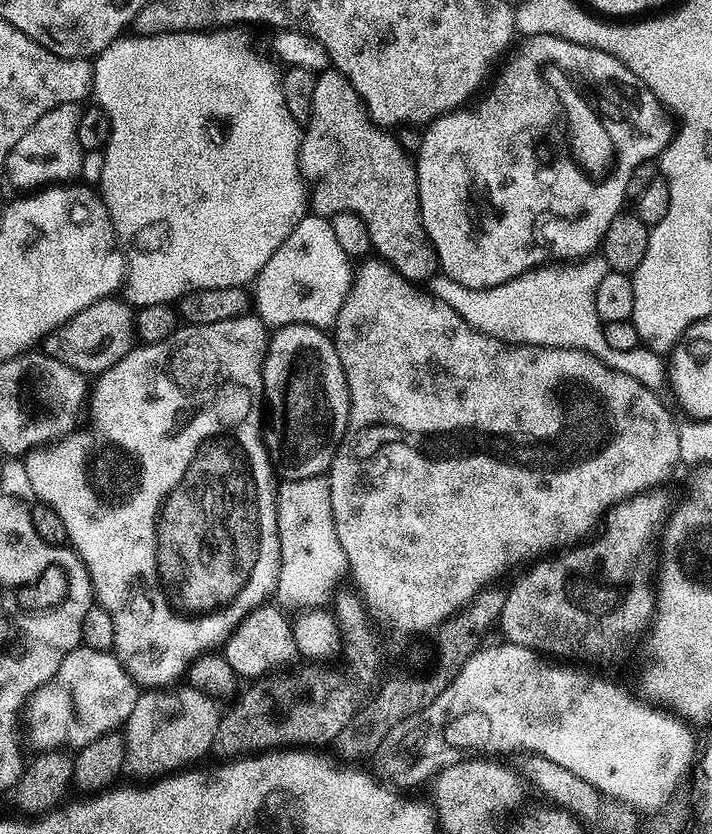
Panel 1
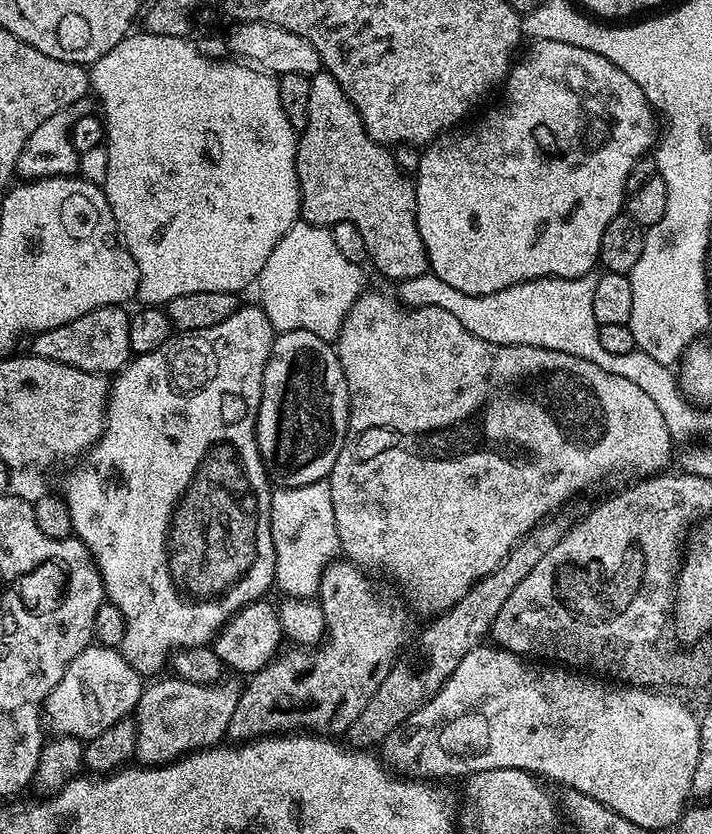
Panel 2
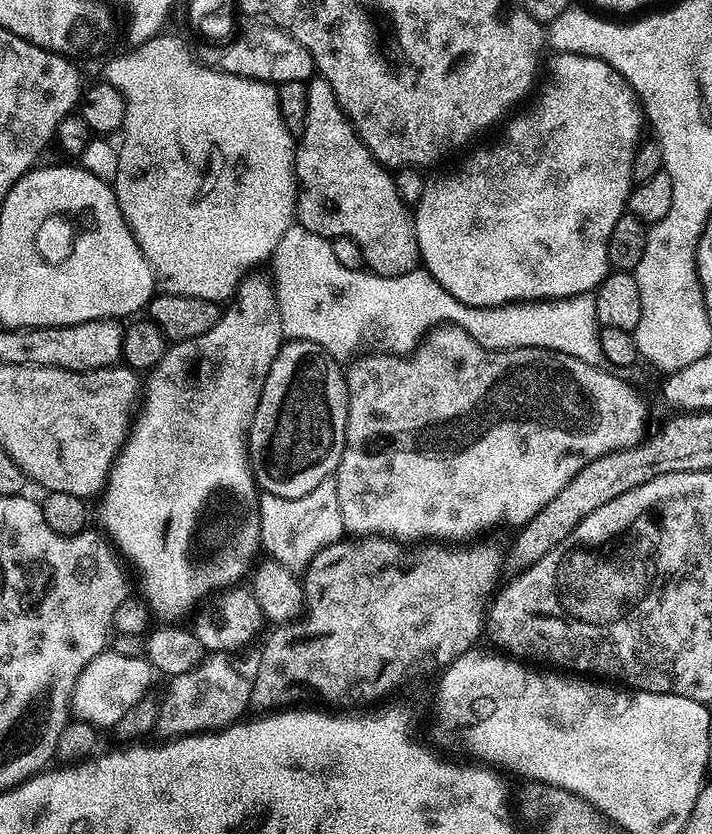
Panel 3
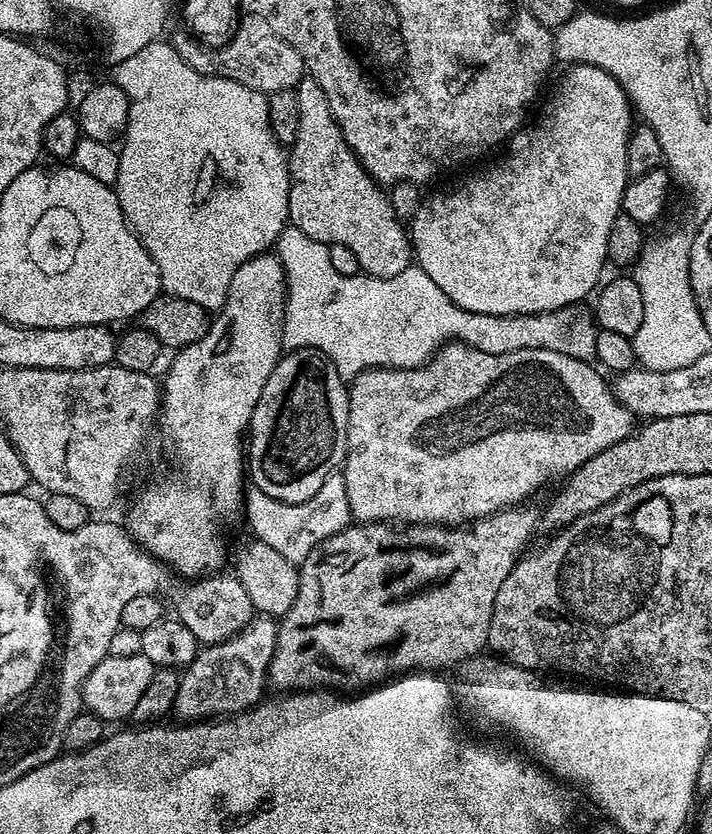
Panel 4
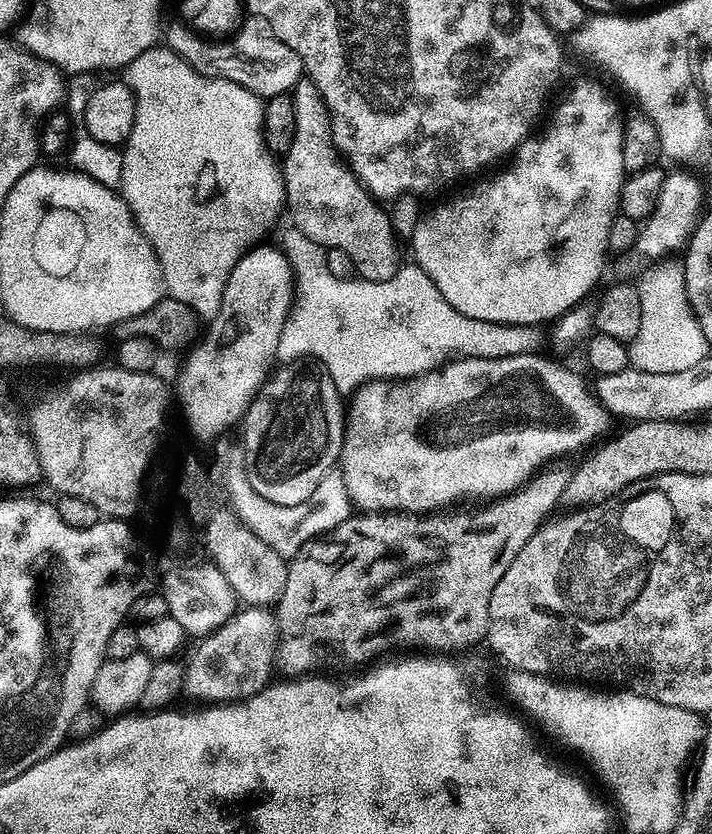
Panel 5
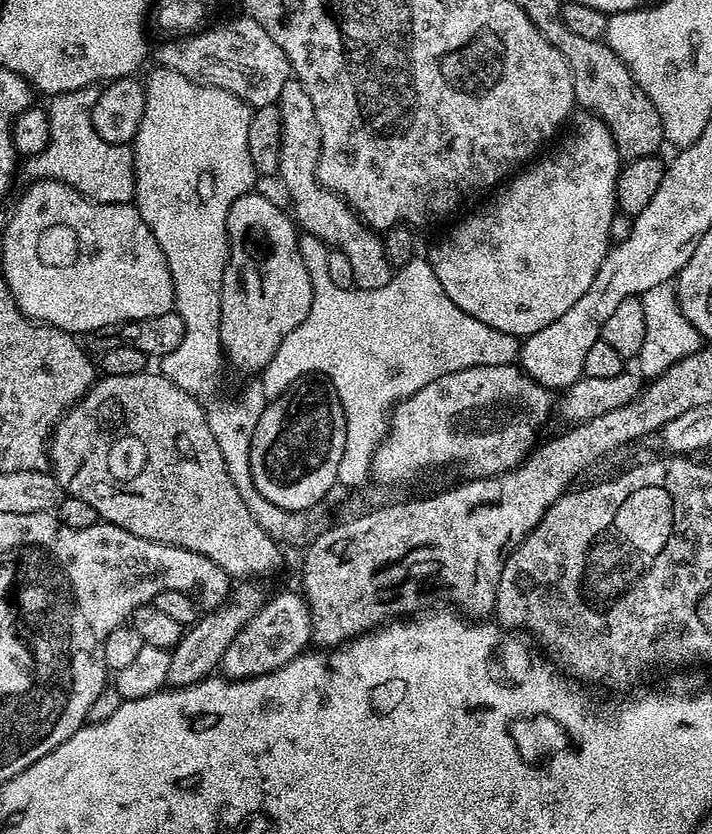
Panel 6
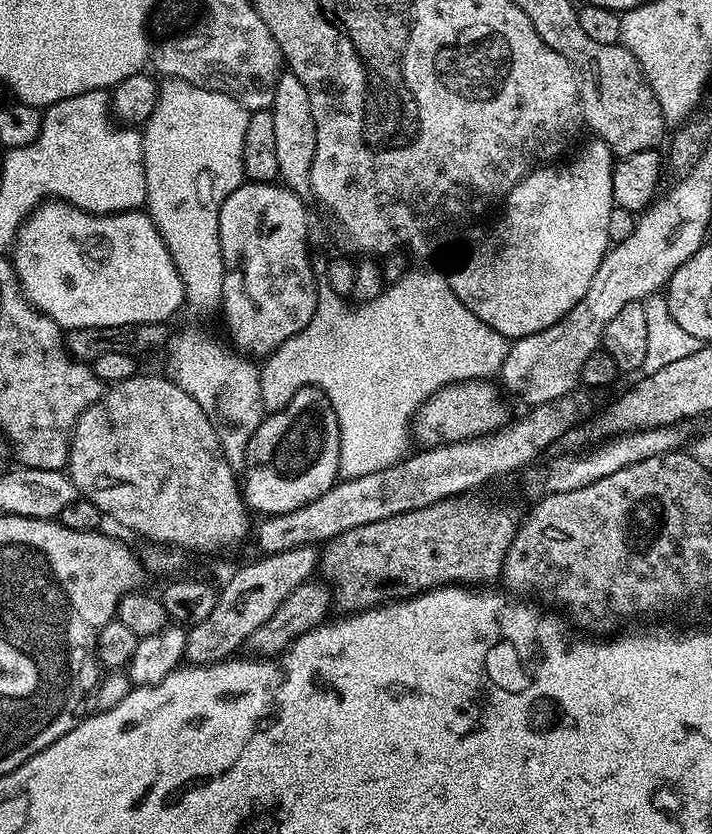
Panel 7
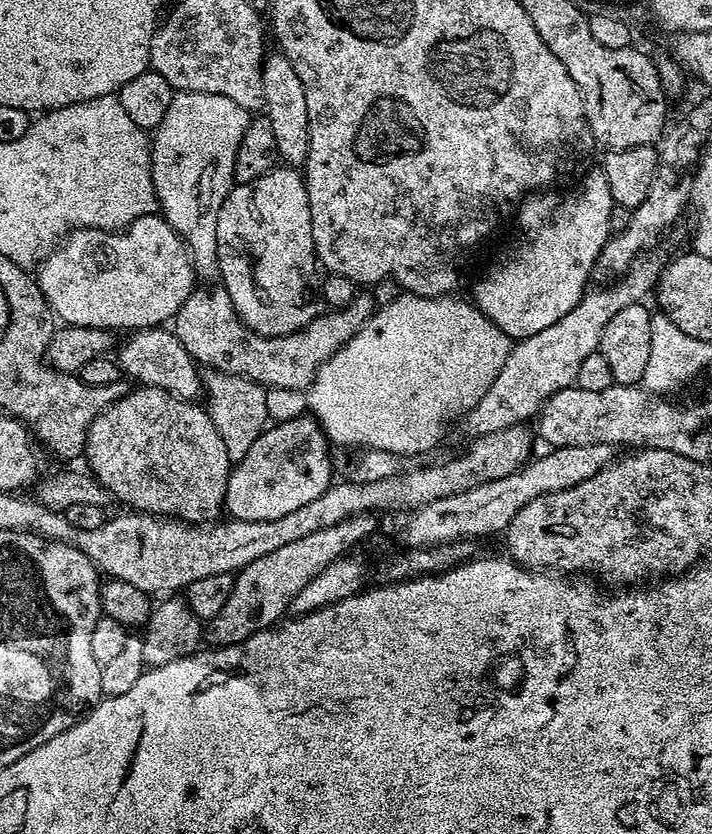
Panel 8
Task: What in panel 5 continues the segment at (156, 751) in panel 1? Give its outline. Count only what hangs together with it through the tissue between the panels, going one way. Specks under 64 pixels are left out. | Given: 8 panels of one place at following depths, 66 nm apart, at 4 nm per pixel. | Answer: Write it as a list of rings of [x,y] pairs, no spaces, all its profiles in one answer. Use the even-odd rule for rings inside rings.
[[[248,606],[237,611],[212,635],[199,641],[200,649],[193,654],[192,661],[187,661],[186,664],[184,692],[198,696],[202,702],[235,702],[247,699],[268,687],[273,679],[272,667],[278,664],[278,649],[282,644],[279,627],[281,625],[278,623],[277,613],[271,607]]]

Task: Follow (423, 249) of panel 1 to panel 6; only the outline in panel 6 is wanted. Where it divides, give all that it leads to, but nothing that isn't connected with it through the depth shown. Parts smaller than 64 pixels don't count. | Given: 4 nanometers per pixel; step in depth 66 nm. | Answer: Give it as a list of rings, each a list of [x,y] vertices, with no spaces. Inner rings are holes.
[[[290,78],[286,86],[282,86],[278,107],[284,123],[278,180],[284,183],[284,188],[292,199],[290,212],[297,225],[305,233],[319,238],[329,249],[346,254],[350,267],[354,269],[357,288],[378,290],[378,286],[386,286],[394,269],[390,264],[390,258],[386,256],[383,235],[376,229],[369,228],[337,192],[321,186],[316,176],[320,157],[320,131],[318,118],[314,114],[314,102],[310,102],[310,94],[306,94],[306,90],[297,80]]]

